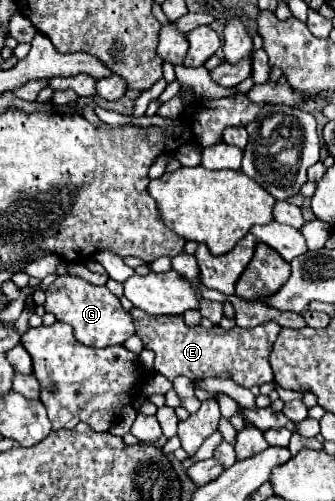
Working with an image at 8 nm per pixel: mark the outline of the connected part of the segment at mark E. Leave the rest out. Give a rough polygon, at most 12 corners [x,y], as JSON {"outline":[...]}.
{"outline":[[131,310],[155,372],[197,382],[229,374],[243,388],[273,380],[281,330],[187,326]]}

